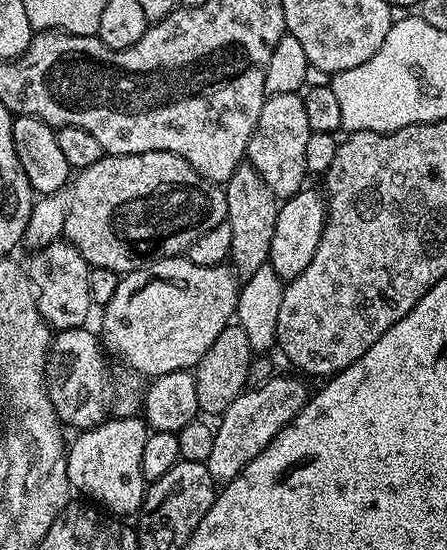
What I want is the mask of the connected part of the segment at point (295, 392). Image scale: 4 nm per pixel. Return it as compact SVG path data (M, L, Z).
M283 374L280 378L271 378L268 382L261 383L260 386L252 385L244 389L225 413L220 415L219 424L214 429L213 446L204 462L214 482L226 484L235 479L261 449L271 445L273 436L291 422L297 412L301 412L308 400L309 389L302 382L304 379L299 378Z

